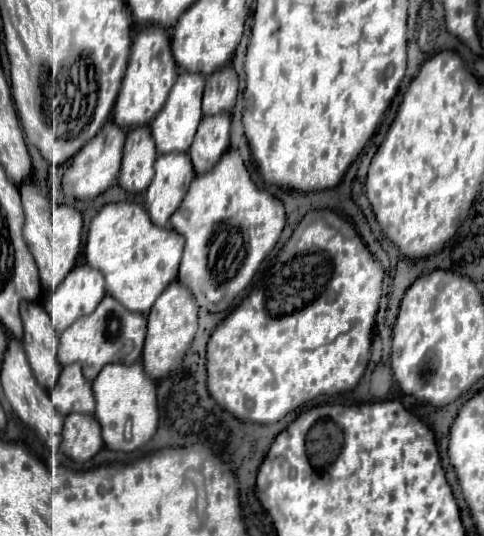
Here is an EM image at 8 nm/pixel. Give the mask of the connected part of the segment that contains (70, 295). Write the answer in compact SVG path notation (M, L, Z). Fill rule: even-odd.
M88 264L76 266L62 286L48 296L46 312L52 320L52 328L60 334L76 320L92 314L100 300L106 296L102 274Z

